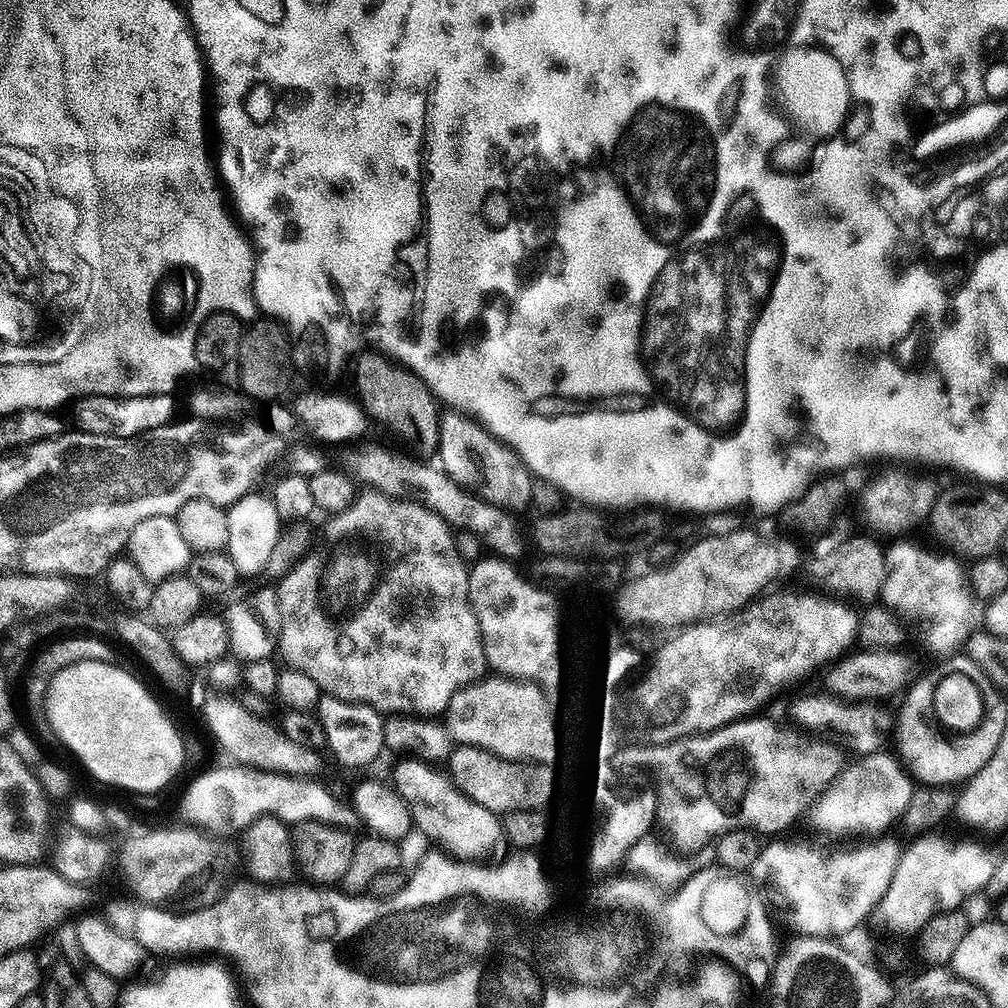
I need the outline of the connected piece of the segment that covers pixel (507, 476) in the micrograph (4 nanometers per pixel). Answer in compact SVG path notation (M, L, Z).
M448 410L439 417L438 420L438 446L436 452L440 461L439 467L452 479L455 484L461 488L473 492L476 496L480 496L486 502L490 502L494 506L505 509L513 514L520 514L520 511L526 509L532 502L532 482L533 475L522 461L520 456L509 448L508 445L497 438L493 433L489 432L479 420L474 420L470 416L455 410Z

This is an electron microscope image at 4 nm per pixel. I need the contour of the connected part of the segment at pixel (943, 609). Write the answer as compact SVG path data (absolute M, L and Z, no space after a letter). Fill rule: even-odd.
M912 538L897 539L884 548L888 572L884 576L880 600L897 617L909 616L912 620L928 620L928 625L924 628L924 644L930 651L952 652L965 643L970 633L969 593L966 591L966 580L962 572L960 576L961 561L951 554L939 556L938 553L908 539Z

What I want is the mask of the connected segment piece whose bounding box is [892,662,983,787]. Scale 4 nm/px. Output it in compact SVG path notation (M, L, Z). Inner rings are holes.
M948 662L930 671L920 680L915 679L903 695L903 702L894 716L895 753L909 775L923 787L953 787L970 780L981 769L983 759L978 758L978 744L974 738L954 742L934 723L933 696L935 688L945 677L959 671L959 664ZM957 784L957 785L956 785Z

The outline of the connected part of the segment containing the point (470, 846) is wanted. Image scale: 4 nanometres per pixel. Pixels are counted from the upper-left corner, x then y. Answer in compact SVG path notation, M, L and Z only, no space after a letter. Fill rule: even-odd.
M404 758L400 762L404 768L408 768L408 776L416 780L416 784L408 784L412 792L404 792L402 795L412 813L412 819L430 839L437 840L441 844L437 845L445 853L456 858L471 858L473 861L480 862L485 859L483 856L490 855L499 844L501 846L501 825L496 822L484 825L486 813L482 806L473 804L457 789L455 792L448 792L448 788L444 788L444 781L448 777L440 780L443 771L437 770L431 763L415 758ZM428 784L436 784L436 792L432 792ZM440 788L444 788L444 792L440 792Z

